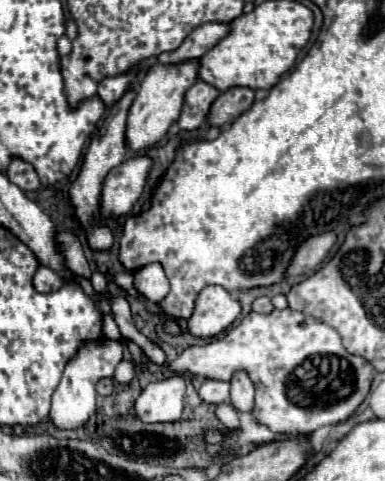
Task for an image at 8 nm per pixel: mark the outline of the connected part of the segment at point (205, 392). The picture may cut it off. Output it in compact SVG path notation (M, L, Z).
M205 380L199 388L199 398L207 404L221 404L229 402L229 382L221 380Z

